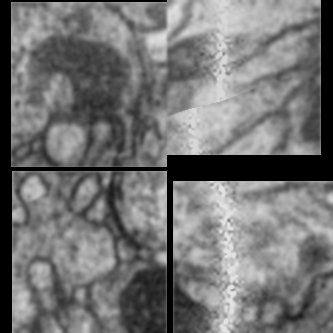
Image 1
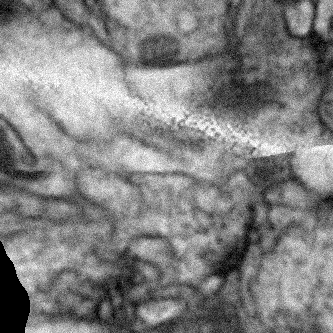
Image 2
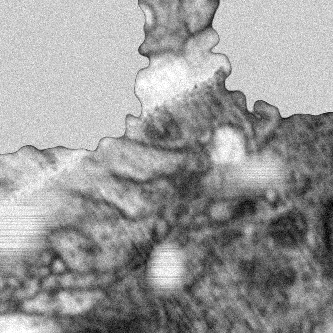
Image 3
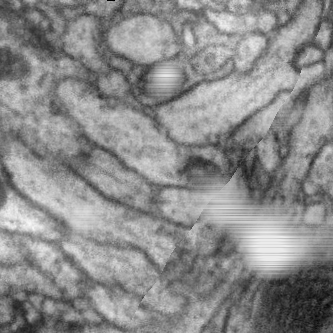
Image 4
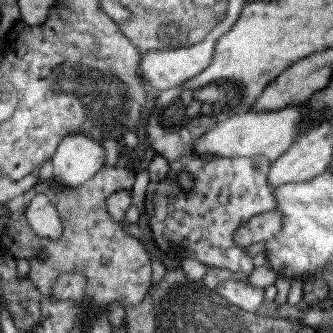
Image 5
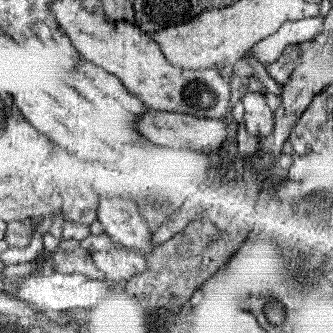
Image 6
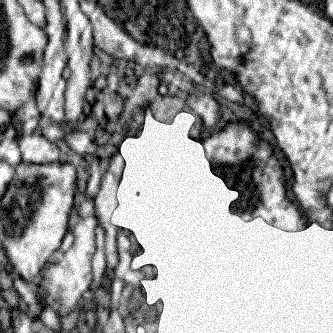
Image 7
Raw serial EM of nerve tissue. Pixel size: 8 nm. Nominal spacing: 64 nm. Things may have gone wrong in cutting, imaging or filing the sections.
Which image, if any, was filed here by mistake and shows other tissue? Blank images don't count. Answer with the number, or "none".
7

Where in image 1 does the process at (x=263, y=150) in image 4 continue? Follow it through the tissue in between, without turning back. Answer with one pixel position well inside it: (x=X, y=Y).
(x=66, y=142)

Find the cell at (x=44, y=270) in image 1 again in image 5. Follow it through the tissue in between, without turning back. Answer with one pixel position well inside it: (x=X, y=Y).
(x=70, y=287)

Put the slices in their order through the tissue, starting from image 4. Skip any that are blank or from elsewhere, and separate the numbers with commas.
4, 6, 3, 2, 5, 1

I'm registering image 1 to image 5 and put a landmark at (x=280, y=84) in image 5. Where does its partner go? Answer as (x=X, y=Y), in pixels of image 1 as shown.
(x=246, y=65)

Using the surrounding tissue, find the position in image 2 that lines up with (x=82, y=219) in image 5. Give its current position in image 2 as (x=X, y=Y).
(x=316, y=232)

